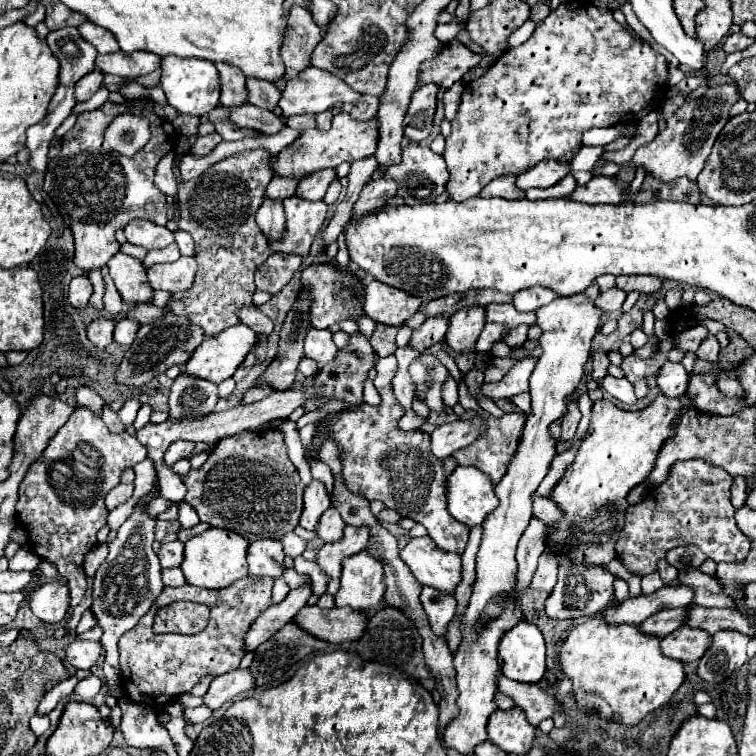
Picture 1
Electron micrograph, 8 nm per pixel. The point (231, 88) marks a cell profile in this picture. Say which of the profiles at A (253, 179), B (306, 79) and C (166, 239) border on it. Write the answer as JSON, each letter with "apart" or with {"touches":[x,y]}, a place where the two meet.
{"A":"apart","B":"apart","C":"apart"}

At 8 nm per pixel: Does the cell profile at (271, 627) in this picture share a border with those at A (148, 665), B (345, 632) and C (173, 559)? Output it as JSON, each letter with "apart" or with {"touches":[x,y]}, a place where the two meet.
{"A":{"touches":[249,626]},"B":{"touches":[297,612]},"C":"apart"}

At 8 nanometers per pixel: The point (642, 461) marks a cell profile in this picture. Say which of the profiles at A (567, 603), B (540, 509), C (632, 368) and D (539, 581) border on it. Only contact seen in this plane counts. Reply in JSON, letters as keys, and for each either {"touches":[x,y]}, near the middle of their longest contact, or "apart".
{"A":{"touches":[571,563]},"B":{"touches":[558,508]},"C":"apart","D":{"touches":[553,555]}}

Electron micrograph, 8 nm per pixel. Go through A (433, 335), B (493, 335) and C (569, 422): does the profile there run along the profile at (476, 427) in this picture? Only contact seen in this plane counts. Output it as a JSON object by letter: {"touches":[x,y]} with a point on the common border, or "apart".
{"A":"apart","B":"apart","C":"apart"}

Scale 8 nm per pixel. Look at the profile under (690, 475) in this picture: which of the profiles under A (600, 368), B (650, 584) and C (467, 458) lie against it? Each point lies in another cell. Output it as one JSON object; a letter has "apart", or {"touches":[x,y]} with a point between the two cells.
{"A":"apart","B":{"touches":[648,573]},"C":"apart"}

